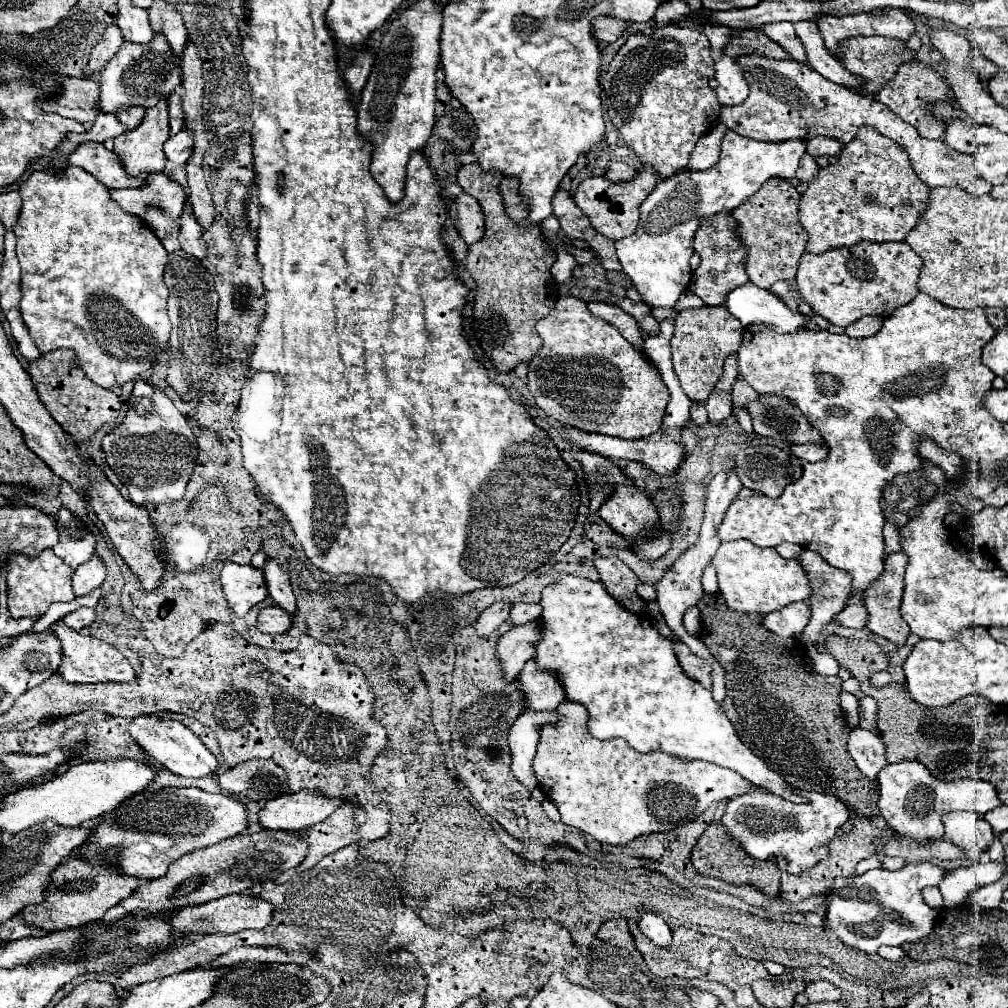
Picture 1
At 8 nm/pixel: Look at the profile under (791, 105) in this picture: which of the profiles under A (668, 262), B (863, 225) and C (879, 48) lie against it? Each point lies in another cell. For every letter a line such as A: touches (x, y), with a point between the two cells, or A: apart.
A: touches (763, 140)
B: touches (897, 145)
C: touches (865, 95)

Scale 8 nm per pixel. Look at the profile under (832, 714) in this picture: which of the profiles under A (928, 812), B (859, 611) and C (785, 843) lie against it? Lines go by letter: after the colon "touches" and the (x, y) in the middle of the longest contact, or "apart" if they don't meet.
A: touches (878, 797)
B: apart
C: touches (826, 794)

